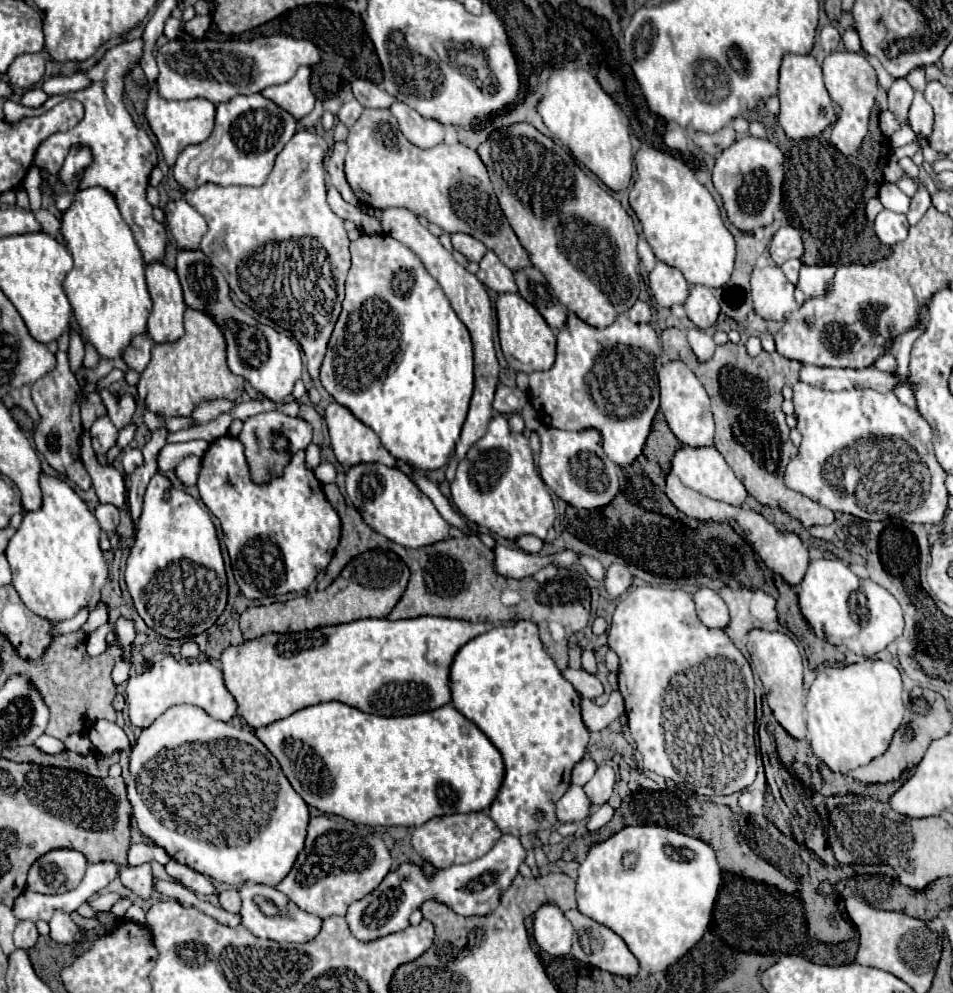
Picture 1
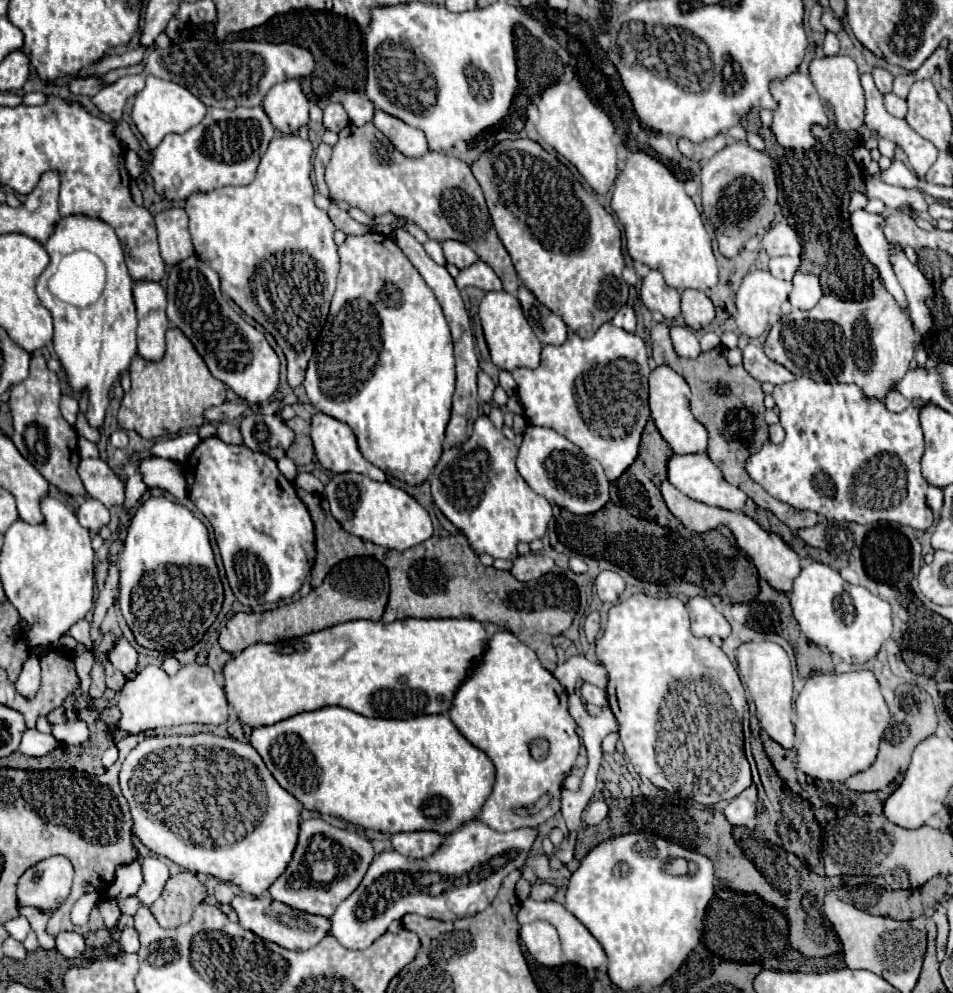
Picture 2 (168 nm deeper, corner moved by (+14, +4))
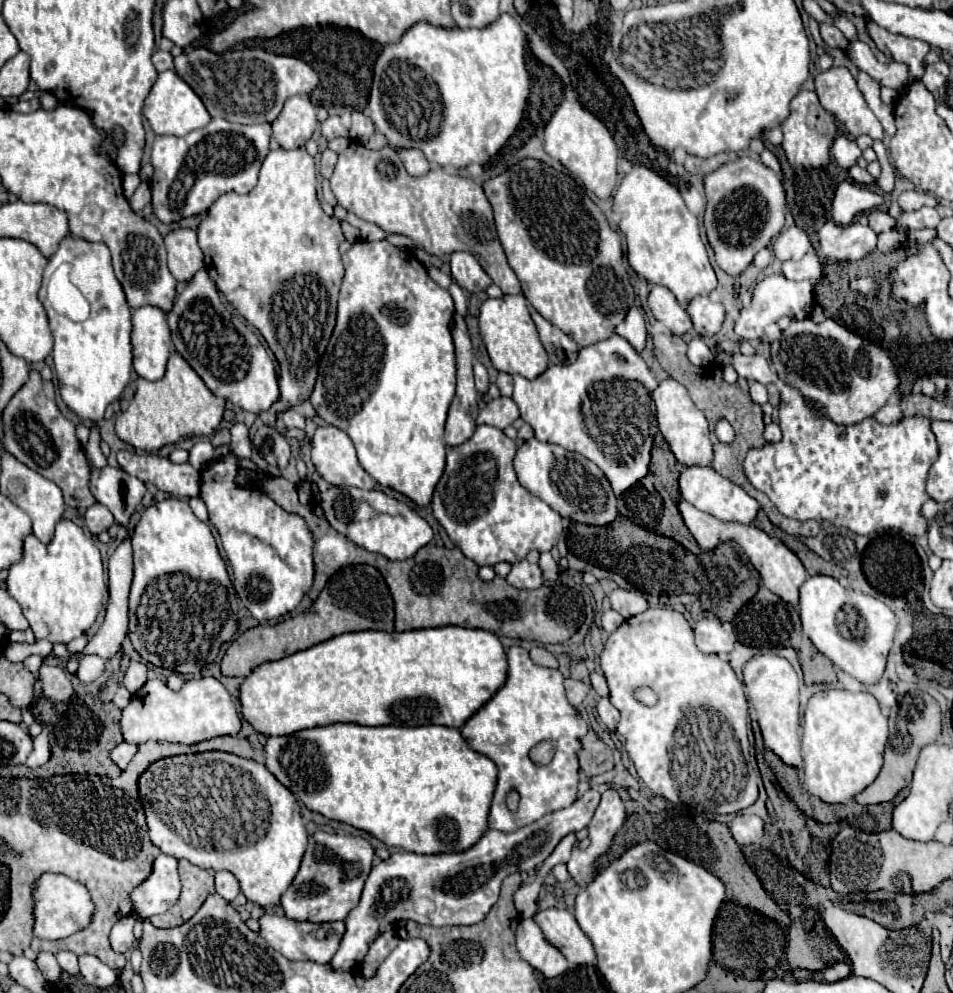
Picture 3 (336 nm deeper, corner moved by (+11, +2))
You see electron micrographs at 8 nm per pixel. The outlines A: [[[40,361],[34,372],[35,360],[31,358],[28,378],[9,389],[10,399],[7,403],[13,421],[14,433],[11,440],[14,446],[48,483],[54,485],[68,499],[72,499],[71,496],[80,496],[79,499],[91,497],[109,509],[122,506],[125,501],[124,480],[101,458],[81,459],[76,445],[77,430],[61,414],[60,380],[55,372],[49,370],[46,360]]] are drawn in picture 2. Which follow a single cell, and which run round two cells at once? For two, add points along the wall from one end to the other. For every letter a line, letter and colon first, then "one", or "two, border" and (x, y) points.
A: two, border (81, 459), (78, 463), (77, 471), (87, 496)

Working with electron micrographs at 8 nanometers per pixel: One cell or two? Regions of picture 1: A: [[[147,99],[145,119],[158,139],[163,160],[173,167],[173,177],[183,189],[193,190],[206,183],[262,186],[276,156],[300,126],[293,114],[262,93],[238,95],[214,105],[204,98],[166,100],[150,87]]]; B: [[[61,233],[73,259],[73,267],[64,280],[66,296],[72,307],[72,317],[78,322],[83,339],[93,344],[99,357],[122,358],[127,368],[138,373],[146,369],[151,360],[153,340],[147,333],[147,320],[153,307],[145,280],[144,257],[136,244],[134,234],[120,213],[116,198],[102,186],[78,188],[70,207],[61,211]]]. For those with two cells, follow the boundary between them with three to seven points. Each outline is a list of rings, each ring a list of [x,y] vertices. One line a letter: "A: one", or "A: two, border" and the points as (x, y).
A: two, border (215, 105), (214, 124), (210, 133), (199, 143), (188, 145), (177, 156), (173, 166)
B: two, border (146, 332), (137, 333), (122, 351), (121, 357)

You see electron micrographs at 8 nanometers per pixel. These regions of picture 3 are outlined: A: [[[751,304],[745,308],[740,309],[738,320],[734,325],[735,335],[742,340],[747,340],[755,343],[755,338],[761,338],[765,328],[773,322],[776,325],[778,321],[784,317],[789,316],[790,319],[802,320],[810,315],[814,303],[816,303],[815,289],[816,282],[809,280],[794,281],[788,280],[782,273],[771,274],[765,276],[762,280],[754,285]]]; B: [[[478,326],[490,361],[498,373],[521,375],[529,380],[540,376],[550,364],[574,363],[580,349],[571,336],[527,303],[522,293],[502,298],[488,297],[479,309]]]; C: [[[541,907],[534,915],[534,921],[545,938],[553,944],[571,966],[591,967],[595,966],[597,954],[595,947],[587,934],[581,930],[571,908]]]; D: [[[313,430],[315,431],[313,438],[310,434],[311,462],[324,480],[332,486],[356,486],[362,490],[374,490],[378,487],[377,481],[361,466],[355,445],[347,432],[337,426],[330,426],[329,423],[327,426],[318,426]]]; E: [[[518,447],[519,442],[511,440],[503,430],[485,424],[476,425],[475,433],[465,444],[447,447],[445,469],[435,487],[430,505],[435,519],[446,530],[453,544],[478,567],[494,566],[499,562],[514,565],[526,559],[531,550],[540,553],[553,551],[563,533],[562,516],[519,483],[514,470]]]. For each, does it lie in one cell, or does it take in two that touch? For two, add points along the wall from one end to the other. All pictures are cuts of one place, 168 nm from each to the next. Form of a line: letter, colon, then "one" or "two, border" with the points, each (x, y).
A: one
B: two, border (529, 304), (527, 308), (530, 317), (550, 363)
C: one
D: one
E: one

